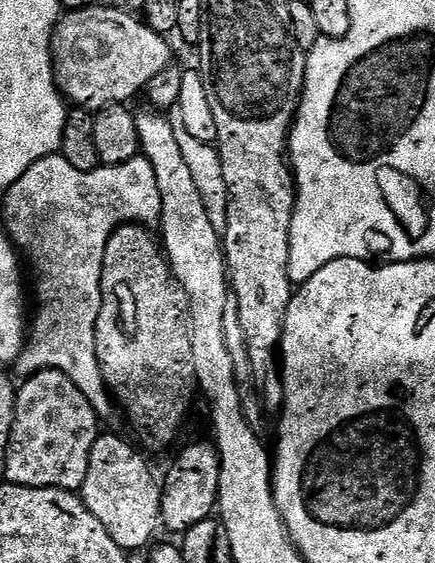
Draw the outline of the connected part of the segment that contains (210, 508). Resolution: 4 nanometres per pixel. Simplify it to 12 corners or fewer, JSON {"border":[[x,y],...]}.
{"border":[[193,442],[173,462],[161,524],[177,536],[214,517],[221,458]]}

